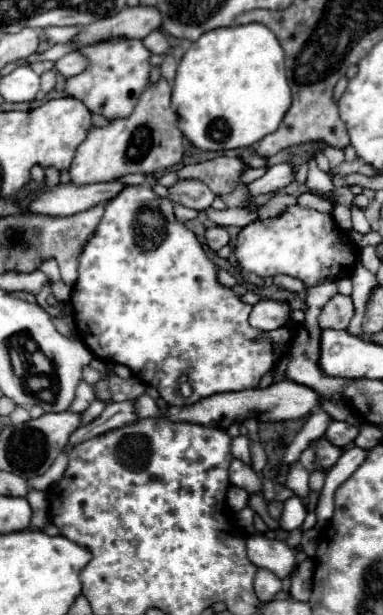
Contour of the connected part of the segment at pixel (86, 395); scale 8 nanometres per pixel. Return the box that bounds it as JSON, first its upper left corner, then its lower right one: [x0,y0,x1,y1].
[69,381,93,413]

